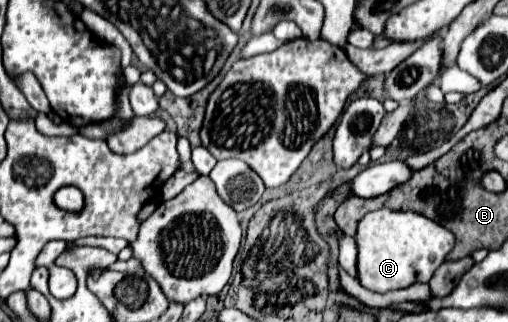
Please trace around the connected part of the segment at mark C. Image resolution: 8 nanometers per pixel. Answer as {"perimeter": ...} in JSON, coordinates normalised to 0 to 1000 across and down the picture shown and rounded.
{"perimeter":[[[744,649],[709,680],[701,761],[701,835],[709,885],[740,910],[760,910],[772,898],[807,891],[819,873],[843,879],[850,848],[870,823],[874,798],[890,780],[894,730],[827,661]]]}

